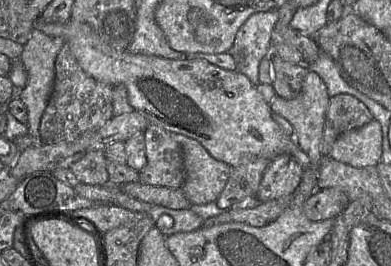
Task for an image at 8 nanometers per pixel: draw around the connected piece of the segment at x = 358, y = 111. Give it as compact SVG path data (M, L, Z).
M349 94L330 97L320 148L322 156L330 156L333 144L341 134L360 128L372 120L370 110L356 97Z

